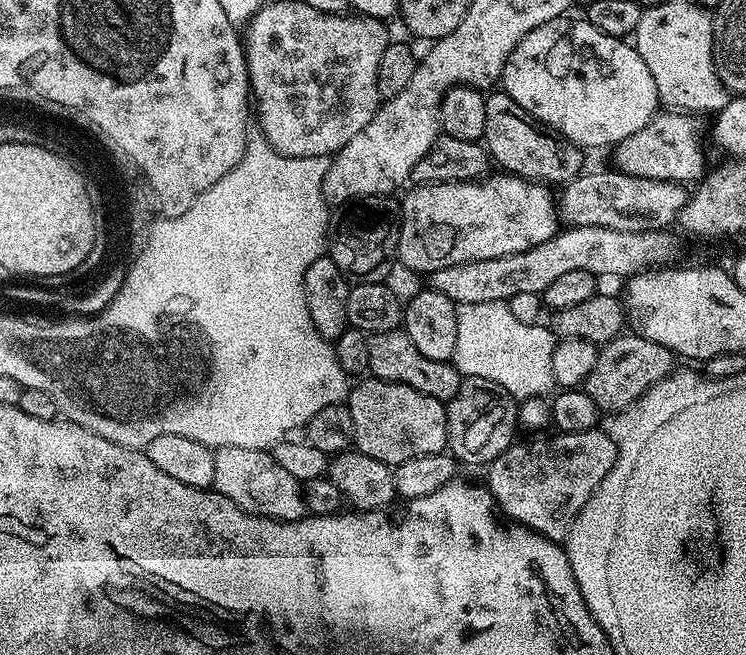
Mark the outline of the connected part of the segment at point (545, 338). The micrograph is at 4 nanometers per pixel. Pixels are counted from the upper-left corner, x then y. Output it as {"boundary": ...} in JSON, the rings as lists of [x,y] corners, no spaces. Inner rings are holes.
{"boundary":[[[499,300],[461,304],[457,307],[456,321],[457,337],[451,363],[463,377],[498,382],[516,400],[543,397],[550,386],[555,385],[553,350],[556,336],[549,327],[518,321],[509,303]]]}

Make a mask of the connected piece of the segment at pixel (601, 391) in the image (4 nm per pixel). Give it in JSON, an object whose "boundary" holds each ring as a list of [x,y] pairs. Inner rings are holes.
{"boundary":[[[621,334],[597,351],[594,370],[590,370],[583,387],[590,398],[594,398],[601,413],[620,412],[639,400],[646,389],[669,375],[674,368],[672,360],[674,361],[674,354],[666,346],[635,334]]]}

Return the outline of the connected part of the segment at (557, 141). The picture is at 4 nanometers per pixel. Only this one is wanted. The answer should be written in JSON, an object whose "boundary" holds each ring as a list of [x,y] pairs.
{"boundary":[[[497,90],[496,93],[485,95],[486,102],[486,130],[484,131],[484,139],[482,141],[489,157],[493,161],[496,160],[501,164],[505,173],[514,176],[523,176],[526,180],[535,180],[543,182],[549,186],[567,185],[568,181],[575,180],[577,176],[585,171],[584,156],[585,149],[580,145],[570,142],[565,136],[561,136],[559,132],[552,131],[538,118],[534,118],[534,114],[530,114],[526,110],[522,110],[522,106],[518,106],[518,102],[514,102],[514,98],[510,98],[508,93],[503,90]]]}

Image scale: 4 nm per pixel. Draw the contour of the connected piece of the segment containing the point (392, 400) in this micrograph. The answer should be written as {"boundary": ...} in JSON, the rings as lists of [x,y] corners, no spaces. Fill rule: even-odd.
{"boundary":[[[364,378],[351,389],[346,397],[346,407],[352,423],[351,443],[355,451],[370,458],[378,458],[383,464],[395,466],[410,458],[422,458],[426,454],[438,454],[448,448],[448,409],[445,401],[430,398],[414,386],[398,382],[386,382],[375,378]]]}

